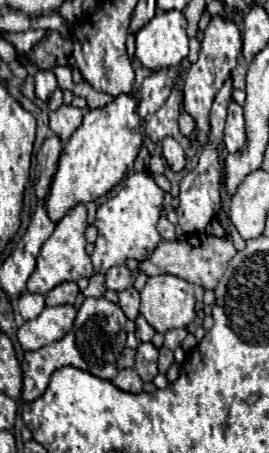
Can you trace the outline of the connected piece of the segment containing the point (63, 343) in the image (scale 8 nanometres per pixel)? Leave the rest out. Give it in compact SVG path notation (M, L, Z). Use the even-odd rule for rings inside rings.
M86 298L82 308L76 314L74 328L58 342L44 346L36 352L26 352L24 354L24 390L22 390L22 400L34 402L40 398L48 384L50 376L62 368L62 366L74 366L78 370L90 372L92 376L98 376L102 380L114 380L118 374L116 362L126 346L126 332L122 328L122 318L118 318L118 304L108 302L106 298Z

